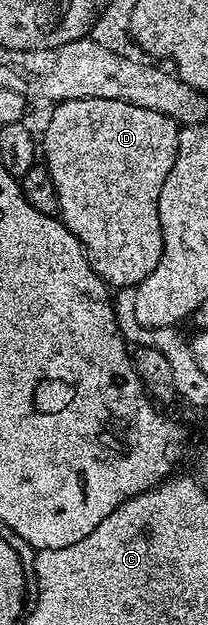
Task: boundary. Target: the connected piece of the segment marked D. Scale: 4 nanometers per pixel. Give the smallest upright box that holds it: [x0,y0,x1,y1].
[42,100,181,288]

